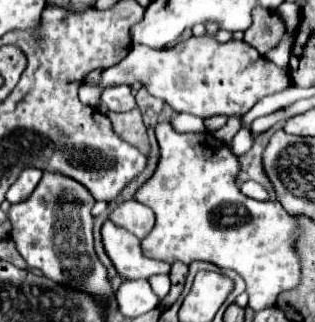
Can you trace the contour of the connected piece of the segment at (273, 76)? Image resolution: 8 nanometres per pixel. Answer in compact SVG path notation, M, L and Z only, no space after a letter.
M207 23L205 27L207 27L207 35L205 35L205 37L191 37L191 39L187 39L187 41L177 43L175 47L167 47L167 49L159 49L159 51L155 51L155 49L149 49L149 47L145 47L145 45L133 45L133 49L129 51L129 55L127 55L121 63L117 63L117 65L105 69L105 71L101 71L101 79L99 79L99 83L95 83L95 85L83 83L83 85L81 85L81 89L79 89L79 99L81 99L81 103L85 103L85 105L89 105L89 107L97 107L99 101L101 101L101 93L103 93L107 87L113 87L113 85L133 85L135 81L141 81L141 83L149 89L149 93L151 93L153 97L163 99L163 101L169 103L177 113L191 113L191 115L197 115L197 117L203 117L203 119L213 117L213 115L227 115L227 117L229 117L229 115L243 115L243 113L247 113L247 111L249 111L249 109L251 109L261 97L265 97L265 95L269 95L269 93L275 93L275 91L281 91L281 89L285 89L285 87L291 83L291 77L287 75L285 69L279 69L277 65L273 65L271 61L267 61L265 57L261 57L261 53L257 53L257 51L255 51L253 47L249 47L245 41L235 41L235 39L231 39L231 41L227 41L227 43L217 43L217 41L213 39L213 33L217 31L217 25Z

